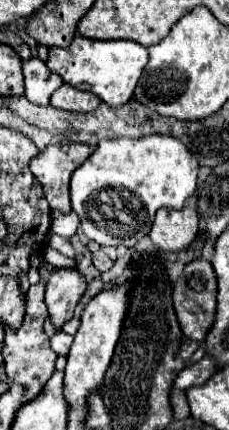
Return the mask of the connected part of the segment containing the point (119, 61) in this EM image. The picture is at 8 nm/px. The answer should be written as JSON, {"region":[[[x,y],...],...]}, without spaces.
{"region":[[[75,33],[71,45],[67,49],[51,47],[49,57],[45,65],[63,77],[63,81],[75,89],[95,93],[105,101],[107,105],[123,105],[131,99],[133,89],[143,73],[143,67],[149,61],[149,53],[143,45],[137,45],[129,39],[117,39],[117,41],[95,41],[89,37],[83,37]]]}

